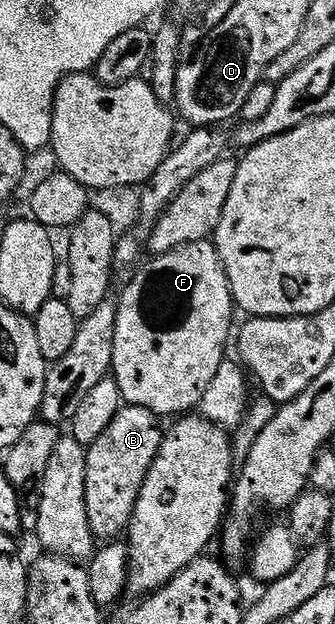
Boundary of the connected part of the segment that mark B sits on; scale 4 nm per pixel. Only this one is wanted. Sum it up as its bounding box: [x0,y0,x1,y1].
[86,406,165,541]

